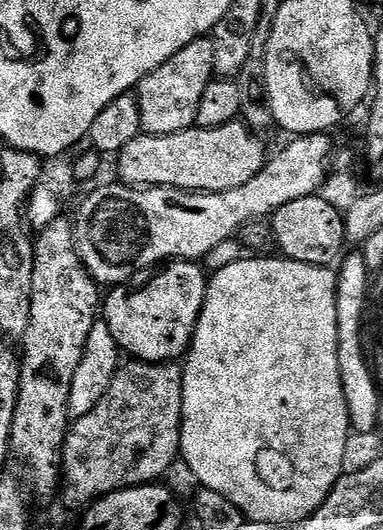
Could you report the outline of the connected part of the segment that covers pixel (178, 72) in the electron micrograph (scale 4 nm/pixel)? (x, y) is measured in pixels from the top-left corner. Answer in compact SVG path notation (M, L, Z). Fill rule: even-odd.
M208 37L196 39L190 45L186 45L186 49L174 53L170 61L154 69L154 73L145 77L134 91L141 113L143 134L169 135L195 127L202 93L206 93L206 85L212 83L215 75L214 45Z

